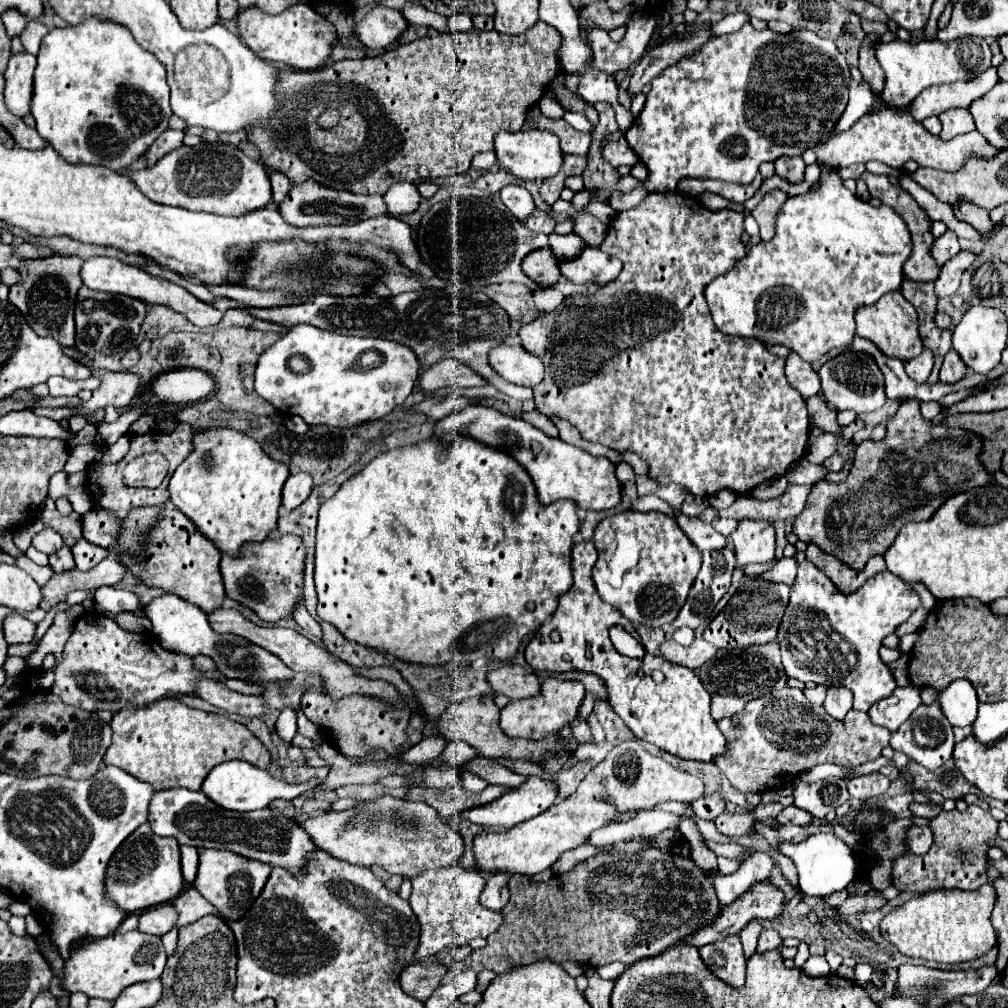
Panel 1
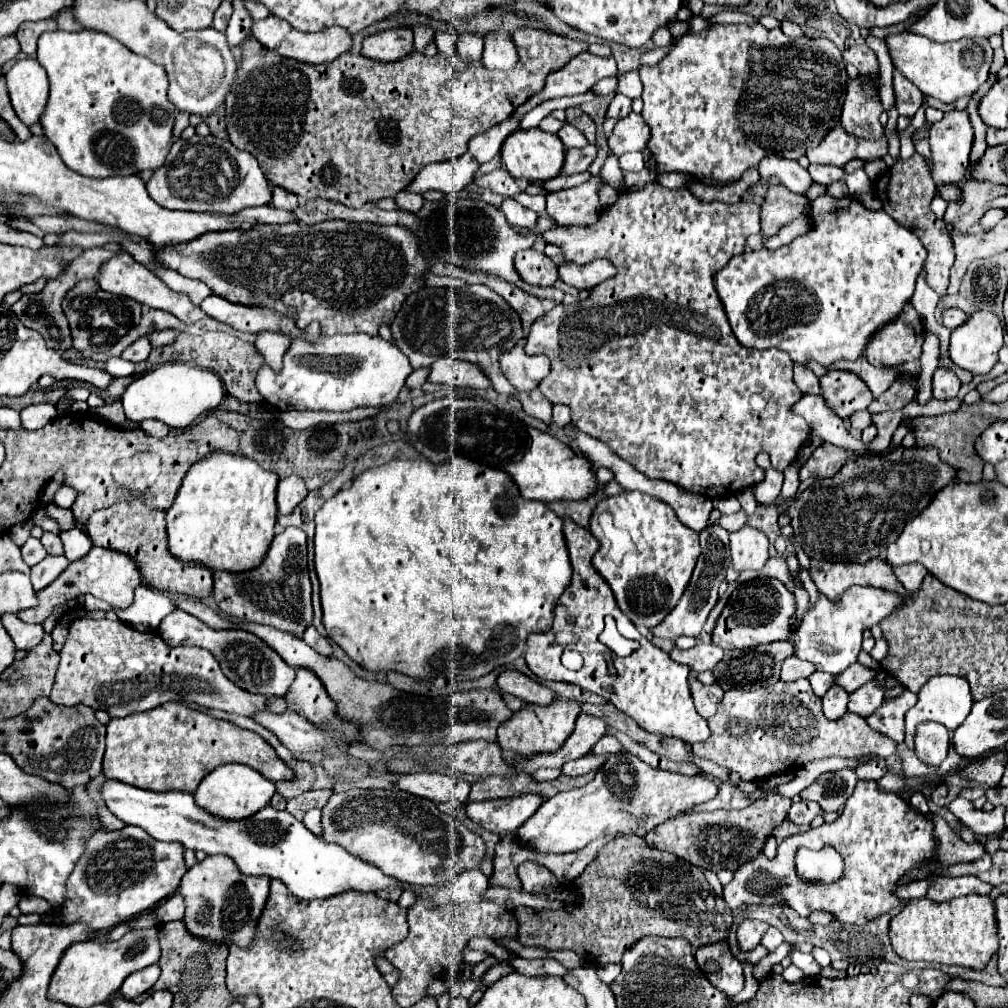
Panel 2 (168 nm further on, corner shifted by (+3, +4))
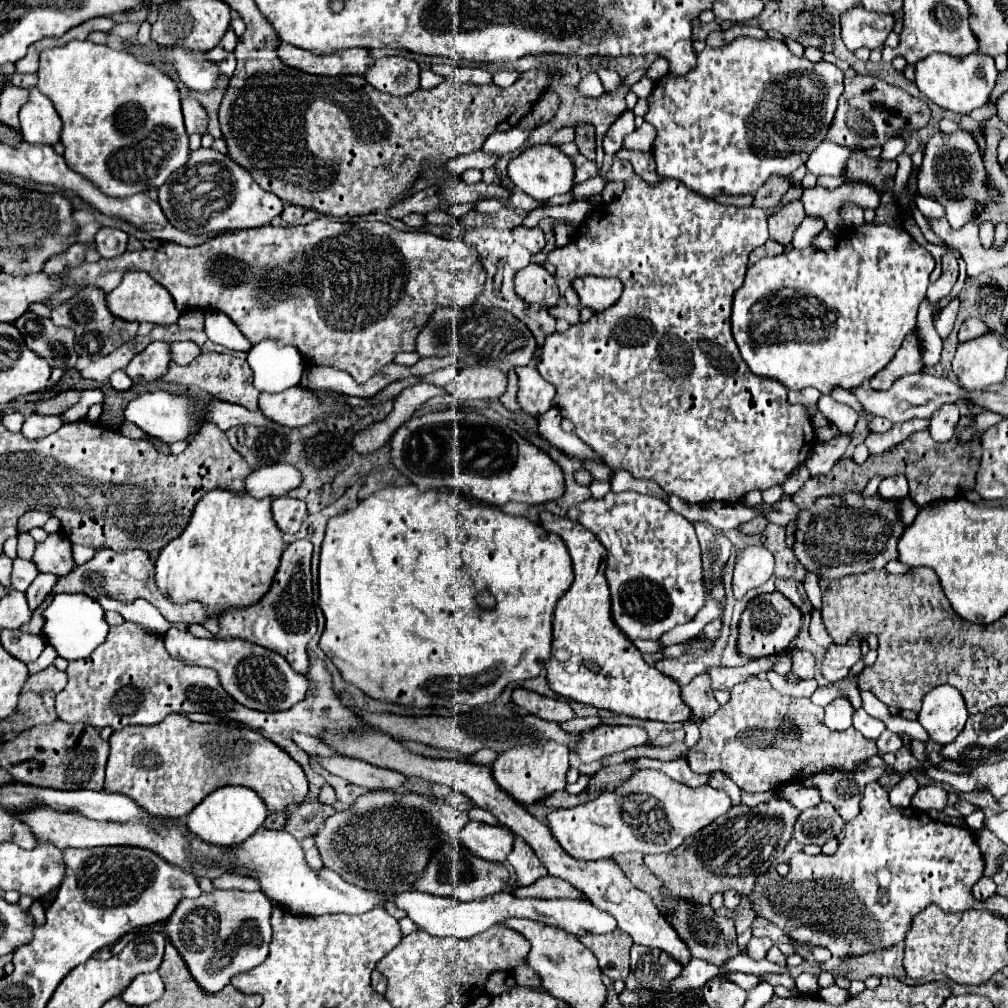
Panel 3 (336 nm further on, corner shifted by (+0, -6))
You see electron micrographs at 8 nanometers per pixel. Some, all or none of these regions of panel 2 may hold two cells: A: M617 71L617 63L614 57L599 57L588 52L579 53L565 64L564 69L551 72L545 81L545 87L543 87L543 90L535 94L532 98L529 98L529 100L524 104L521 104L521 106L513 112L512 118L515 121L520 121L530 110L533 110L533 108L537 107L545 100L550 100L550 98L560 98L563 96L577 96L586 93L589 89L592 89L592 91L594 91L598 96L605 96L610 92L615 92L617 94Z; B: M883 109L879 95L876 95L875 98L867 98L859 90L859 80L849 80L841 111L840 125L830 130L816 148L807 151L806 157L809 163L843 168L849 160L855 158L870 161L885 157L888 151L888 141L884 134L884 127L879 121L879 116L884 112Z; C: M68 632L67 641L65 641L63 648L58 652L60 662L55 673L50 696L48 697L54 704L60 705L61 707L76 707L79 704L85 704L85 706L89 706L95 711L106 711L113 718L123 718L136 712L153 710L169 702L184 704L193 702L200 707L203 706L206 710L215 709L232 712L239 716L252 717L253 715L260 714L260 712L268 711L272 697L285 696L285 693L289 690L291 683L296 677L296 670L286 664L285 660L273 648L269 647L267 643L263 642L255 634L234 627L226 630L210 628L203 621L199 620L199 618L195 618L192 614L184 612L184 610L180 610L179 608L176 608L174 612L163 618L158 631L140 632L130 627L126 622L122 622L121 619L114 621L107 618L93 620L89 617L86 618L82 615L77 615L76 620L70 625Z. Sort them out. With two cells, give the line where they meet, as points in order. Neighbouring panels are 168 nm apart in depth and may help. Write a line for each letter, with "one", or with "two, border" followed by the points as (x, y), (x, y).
A: two, border (617, 77), (604, 77), (591, 88)
B: two, border (840, 125), (847, 134), (855, 138), (876, 140), (885, 136)
C: two, border (158, 631), (170, 646), (208, 649), (223, 674), (237, 686), (270, 698)

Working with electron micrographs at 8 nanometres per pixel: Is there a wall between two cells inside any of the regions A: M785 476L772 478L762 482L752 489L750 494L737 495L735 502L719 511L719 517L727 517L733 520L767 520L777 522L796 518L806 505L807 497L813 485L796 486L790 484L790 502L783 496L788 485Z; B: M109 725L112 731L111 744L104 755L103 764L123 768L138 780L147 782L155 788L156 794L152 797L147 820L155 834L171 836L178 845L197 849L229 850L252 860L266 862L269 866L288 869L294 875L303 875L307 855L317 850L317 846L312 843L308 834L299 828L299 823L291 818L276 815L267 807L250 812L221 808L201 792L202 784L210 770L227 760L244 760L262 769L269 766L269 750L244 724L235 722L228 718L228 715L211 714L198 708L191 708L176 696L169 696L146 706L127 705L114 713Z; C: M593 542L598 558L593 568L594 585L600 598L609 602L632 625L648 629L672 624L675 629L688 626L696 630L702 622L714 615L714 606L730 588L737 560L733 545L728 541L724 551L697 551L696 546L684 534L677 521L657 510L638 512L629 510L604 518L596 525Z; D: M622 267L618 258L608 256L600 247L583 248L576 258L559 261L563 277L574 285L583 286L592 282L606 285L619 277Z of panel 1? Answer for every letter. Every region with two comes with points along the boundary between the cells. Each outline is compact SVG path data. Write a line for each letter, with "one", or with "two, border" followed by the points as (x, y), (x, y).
A: two, border (750, 494), (759, 499), (777, 498)
B: two, border (200, 790), (171, 787), (156, 791)
C: two, border (701, 553), (702, 561), (700, 567), (692, 581), (690, 591), (672, 623)
D: one

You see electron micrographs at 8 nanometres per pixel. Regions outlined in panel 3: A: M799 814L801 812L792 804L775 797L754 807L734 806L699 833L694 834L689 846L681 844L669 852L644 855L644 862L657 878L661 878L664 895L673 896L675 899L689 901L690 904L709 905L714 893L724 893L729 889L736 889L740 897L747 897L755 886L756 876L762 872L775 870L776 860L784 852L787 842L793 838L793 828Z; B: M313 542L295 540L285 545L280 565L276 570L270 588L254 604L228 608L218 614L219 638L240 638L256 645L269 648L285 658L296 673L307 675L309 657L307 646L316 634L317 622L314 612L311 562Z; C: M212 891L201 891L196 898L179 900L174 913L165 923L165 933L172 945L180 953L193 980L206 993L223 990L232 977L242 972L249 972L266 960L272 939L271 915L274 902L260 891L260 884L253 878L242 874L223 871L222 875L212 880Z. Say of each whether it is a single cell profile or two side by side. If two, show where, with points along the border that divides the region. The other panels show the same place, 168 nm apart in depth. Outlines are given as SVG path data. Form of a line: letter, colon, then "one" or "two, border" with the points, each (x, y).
A: one
B: one
C: two, border (215, 888), (237, 888), (259, 891)

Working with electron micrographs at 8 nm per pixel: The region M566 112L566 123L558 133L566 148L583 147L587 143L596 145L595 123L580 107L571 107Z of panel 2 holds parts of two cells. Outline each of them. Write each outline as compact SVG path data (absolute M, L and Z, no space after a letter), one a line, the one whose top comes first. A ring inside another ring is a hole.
M571 107L566 112L566 123L571 124L574 128L577 128L578 131L584 135L589 144L596 145L596 131L595 123L591 116L582 112L580 107Z
M564 123L563 128L558 133L559 139L566 148L583 147L586 146L588 141L584 135L577 128L574 128L571 124Z

